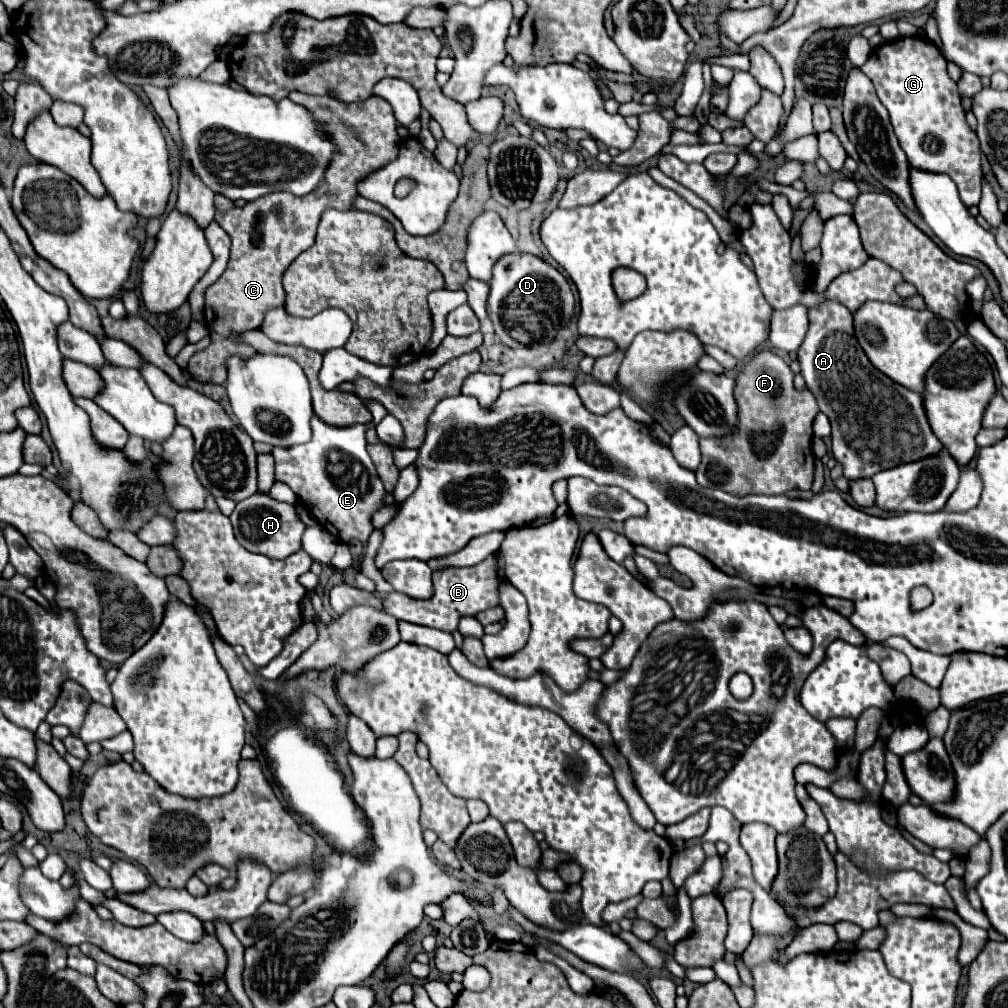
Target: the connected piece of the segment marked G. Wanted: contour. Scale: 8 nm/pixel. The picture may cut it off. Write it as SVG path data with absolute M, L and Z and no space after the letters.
M918 35L898 37L896 41L886 41L878 45L870 53L870 59L860 69L870 77L870 81L876 87L878 99L888 109L894 133L900 141L900 147L908 155L908 161L916 165L918 169L926 169L934 173L948 173L950 179L958 185L960 199L964 201L964 205L966 207L978 205L983 180L982 169L980 169L980 157L982 157L980 141L964 117L964 109L962 109L960 95L958 95L958 85L946 73L946 61L944 57L940 57L940 49L926 37L918 37Z

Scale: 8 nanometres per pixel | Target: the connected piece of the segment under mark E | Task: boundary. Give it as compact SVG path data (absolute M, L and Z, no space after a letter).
M314 417L312 439L308 443L290 449L274 447L272 451L276 459L276 481L288 483L318 523L342 543L352 539L366 543L374 531L372 515L384 507L386 491L366 447L366 425L332 427Z

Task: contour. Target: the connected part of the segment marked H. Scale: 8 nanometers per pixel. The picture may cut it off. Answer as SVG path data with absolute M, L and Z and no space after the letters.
M254 493L252 497L240 501L232 513L232 525L236 539L252 553L262 553L272 559L286 559L296 553L300 545L300 537L306 525L298 519L296 507L290 503L282 503L272 499L268 493Z

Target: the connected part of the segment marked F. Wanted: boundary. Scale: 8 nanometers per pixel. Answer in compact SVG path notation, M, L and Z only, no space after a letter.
M770 349L758 351L752 359L744 361L736 379L736 401L740 407L740 431L730 439L702 439L702 463L696 469L696 479L702 487L718 487L730 495L744 497L750 493L756 495L784 495L792 489L808 491L814 477L814 455L810 449L812 441L812 421L818 415L818 405L814 395L804 389L796 391L792 385L794 373L790 367Z

